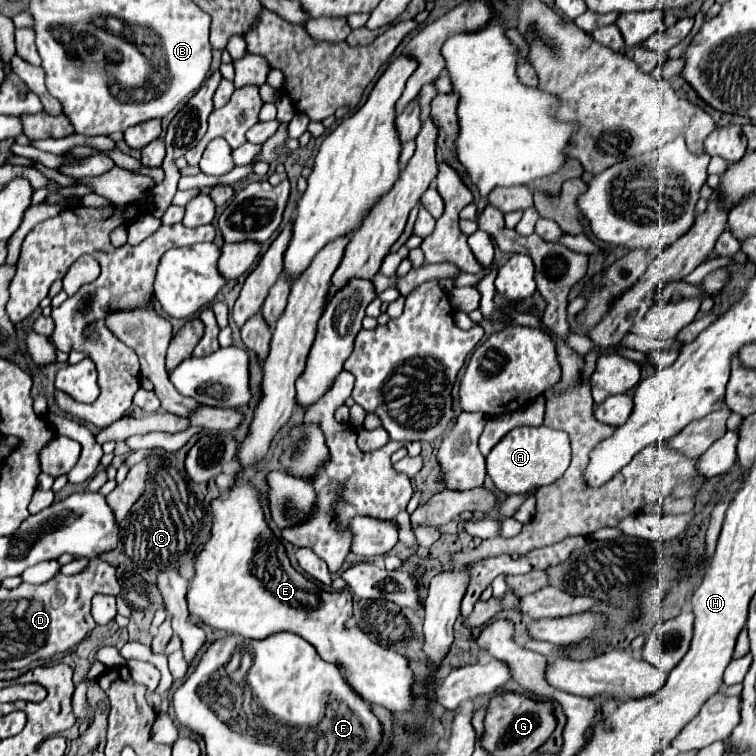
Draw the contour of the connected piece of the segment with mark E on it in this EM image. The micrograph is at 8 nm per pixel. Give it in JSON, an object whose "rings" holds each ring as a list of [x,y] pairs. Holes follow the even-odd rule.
{"rings":[[[239,476],[237,486],[231,490],[227,500],[213,500],[213,514],[215,520],[211,528],[211,538],[195,560],[195,578],[191,580],[187,594],[189,612],[201,618],[211,628],[233,632],[251,640],[263,640],[279,632],[293,632],[303,640],[307,640],[309,644],[313,644],[313,648],[325,662],[337,664],[343,670],[345,682],[353,688],[353,692],[359,698],[363,698],[369,704],[381,704],[387,710],[405,712],[413,702],[411,698],[413,674],[407,666],[407,660],[401,654],[369,640],[357,626],[351,628],[347,624],[353,612],[353,604],[349,602],[351,594],[347,590],[325,592],[321,586],[307,580],[305,574],[293,570],[281,540],[277,540],[273,532],[269,532],[267,528],[257,490],[247,482],[243,482]],[[255,570],[263,570],[263,580],[255,576]]]}

